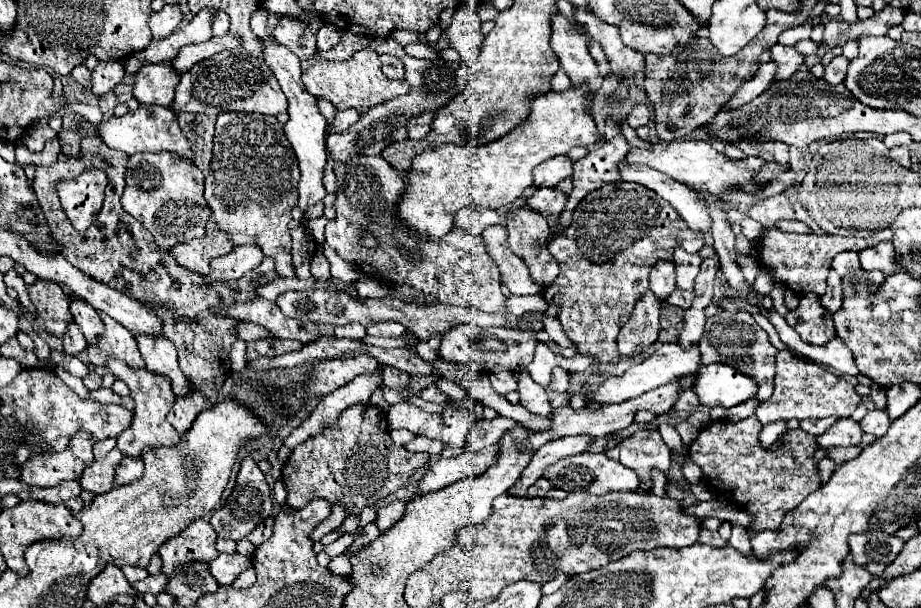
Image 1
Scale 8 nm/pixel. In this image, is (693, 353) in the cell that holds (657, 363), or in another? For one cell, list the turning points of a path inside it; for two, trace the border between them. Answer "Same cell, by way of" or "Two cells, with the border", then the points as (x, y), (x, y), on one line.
Same cell, by way of (675, 363)

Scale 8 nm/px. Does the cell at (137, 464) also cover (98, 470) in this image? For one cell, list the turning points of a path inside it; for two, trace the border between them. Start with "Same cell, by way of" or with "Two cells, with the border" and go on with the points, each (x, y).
Two cells, with the border (114, 486), (115, 467), (119, 465), (121, 459), (123, 459), (124, 456)

